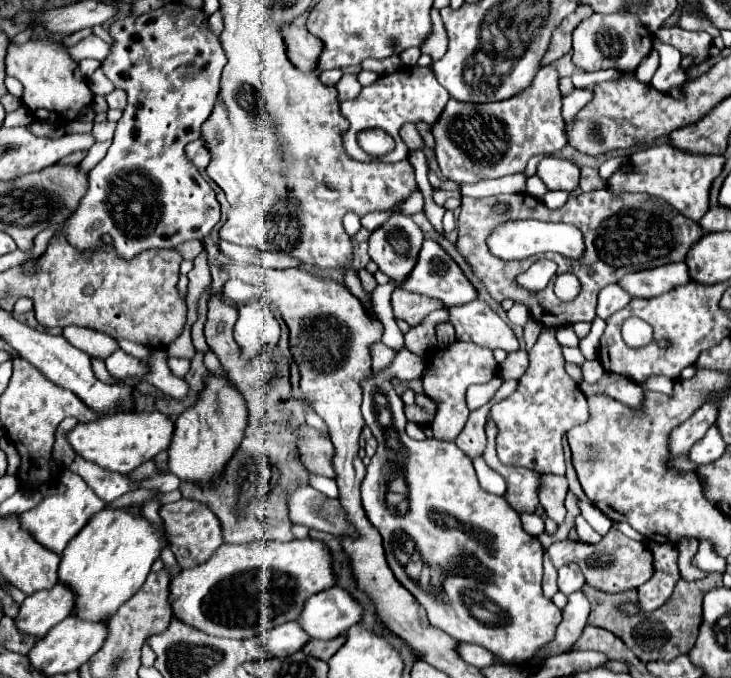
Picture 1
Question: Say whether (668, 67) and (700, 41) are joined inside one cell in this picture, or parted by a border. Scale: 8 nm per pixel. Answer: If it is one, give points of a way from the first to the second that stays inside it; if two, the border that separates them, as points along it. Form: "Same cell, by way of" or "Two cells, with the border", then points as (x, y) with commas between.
Two cells, with the border (654, 36), (658, 37), (659, 41), (665, 42), (668, 45), (676, 47), (678, 50), (680, 50), (682, 56)

